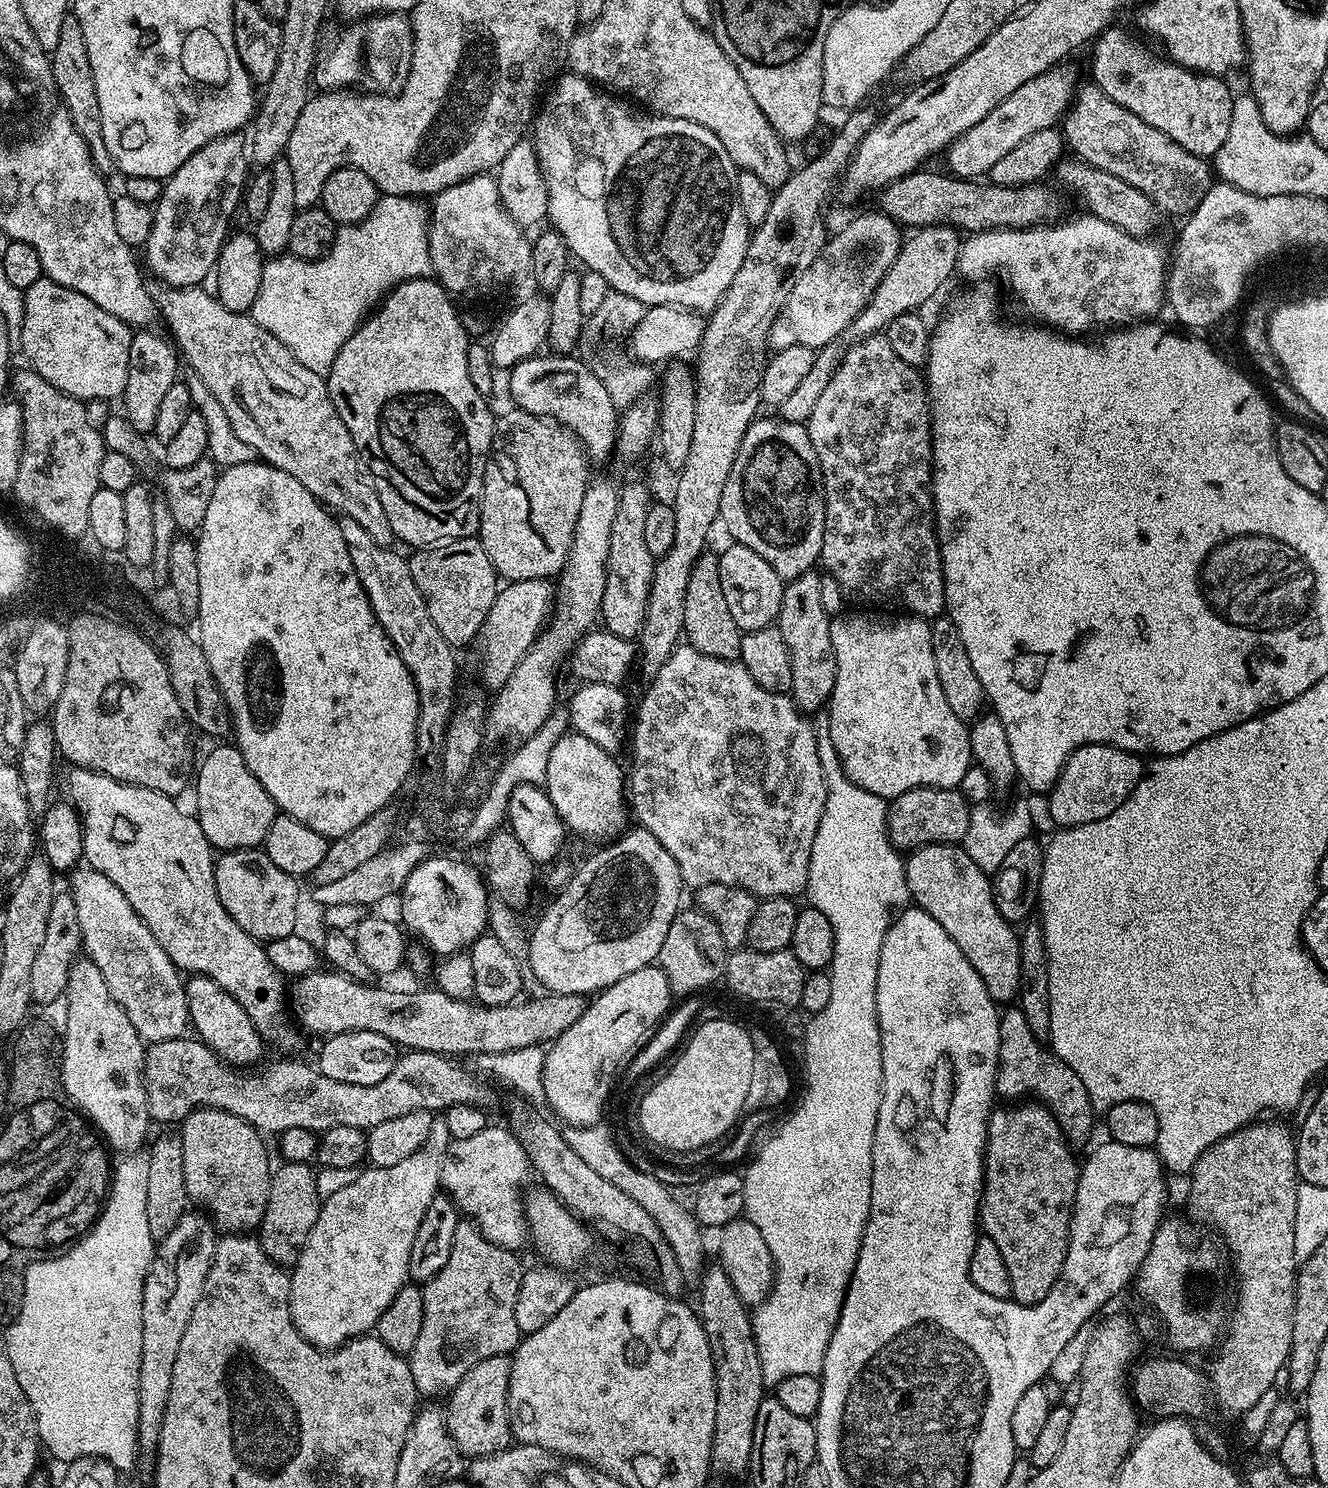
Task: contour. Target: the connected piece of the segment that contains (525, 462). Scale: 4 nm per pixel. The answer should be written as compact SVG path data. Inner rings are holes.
M511 411L506 413L504 417L501 415L497 419L496 431L492 437L492 451L488 454L488 465L484 471L484 495L478 509L478 539L480 545L486 550L490 562L495 566L497 577L508 582L514 580L548 580L559 577L560 571L564 569L566 558L570 554L570 546L574 538L574 526L578 526L578 514L590 483L590 475L588 476L590 461L587 452L584 450L584 445L567 428L561 428L559 424L549 422L545 417L535 416L529 412Z

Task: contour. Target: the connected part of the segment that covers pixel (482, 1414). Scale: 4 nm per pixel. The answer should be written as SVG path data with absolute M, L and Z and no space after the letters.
M508 1356L486 1358L482 1362L478 1362L478 1366L470 1369L462 1378L462 1382L458 1382L458 1386L452 1389L447 1397L447 1400L449 1400L448 1404L446 1403L444 1421L448 1427L450 1438L456 1443L456 1449L466 1458L489 1456L495 1452L500 1452L513 1443L514 1437L510 1426L510 1418L508 1417L508 1387L510 1386L511 1365L512 1361Z

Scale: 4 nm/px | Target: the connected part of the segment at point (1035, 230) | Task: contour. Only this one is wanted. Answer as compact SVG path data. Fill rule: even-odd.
M1083 214L1084 216L1076 216L1073 220L1067 218L1061 219L1059 222L1049 222L1047 224L1037 224L1030 228L990 228L987 232L971 233L961 243L960 257L956 263L956 272L964 275L966 279L972 280L975 276L984 276L987 272L1000 272L1002 279L1008 283L1010 291L1016 295L1018 303L1024 307L1024 312L1028 316L1033 316L1033 321L1039 322L1041 325L1047 326L1055 331L1065 334L1088 334L1091 328L1112 328L1119 330L1125 326L1135 325L1137 322L1147 321L1149 318L1156 318L1166 304L1166 252L1159 248L1152 241L1152 238L1142 236L1131 236L1126 234L1126 230L1122 230L1118 226L1114 226L1110 222L1106 222L1102 218L1091 214Z

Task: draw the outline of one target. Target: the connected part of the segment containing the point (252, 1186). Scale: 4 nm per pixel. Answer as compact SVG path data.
M195 1108L179 1128L182 1174L186 1174L189 1201L207 1213L221 1233L255 1233L262 1214L266 1214L266 1198L270 1198L274 1171L273 1165L268 1165L265 1137L253 1124L221 1108Z

